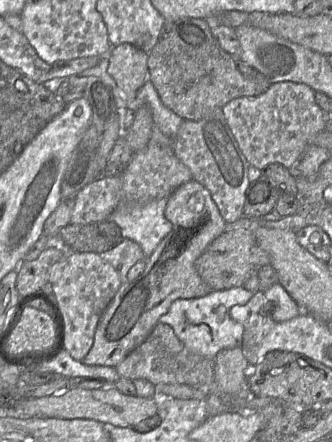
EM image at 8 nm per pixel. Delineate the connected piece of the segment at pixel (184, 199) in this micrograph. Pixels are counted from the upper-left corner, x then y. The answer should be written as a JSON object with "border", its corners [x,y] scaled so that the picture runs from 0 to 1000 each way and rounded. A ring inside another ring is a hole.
{"border":[[[575,405],[536,423],[506,446],[497,486],[518,505],[515,525],[479,550],[455,579],[440,584],[440,604],[431,620],[401,636],[370,636],[295,729],[280,781],[247,812],[253,824],[349,830],[449,762],[464,740],[482,729],[482,719],[506,706],[524,681],[611,672],[642,656],[596,620],[590,590],[636,548],[681,520],[684,505],[669,493],[630,430],[605,414]]]}

